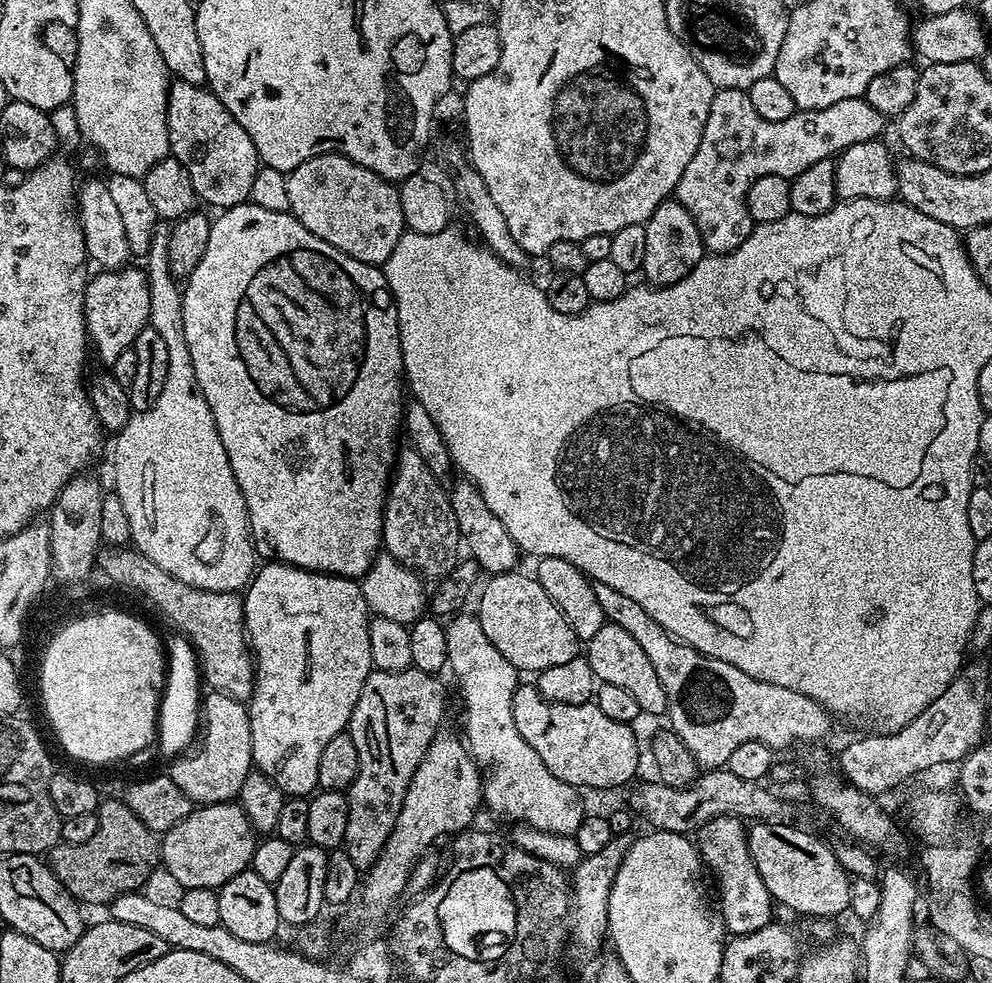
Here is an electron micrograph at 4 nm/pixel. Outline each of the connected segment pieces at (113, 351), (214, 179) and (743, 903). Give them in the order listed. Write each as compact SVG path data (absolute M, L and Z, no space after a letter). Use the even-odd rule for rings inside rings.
M125 266L115 270L100 270L89 279L84 291L84 326L88 330L91 351L101 360L101 365L111 366L125 350L132 347L134 338L142 334L142 330L149 327L150 318L150 286L148 273L143 267L132 268Z
M173 79L168 86L168 151L178 162L182 162L182 166L186 166L186 170L190 174L190 182L194 186L197 197L201 201L204 200L208 204L213 204L216 210L225 208L233 208L239 204L249 203L248 195L250 194L250 186L254 186L254 174L258 174L258 170L262 167L260 156L254 150L254 142L250 142L250 134L246 134L246 130L242 130L242 126L238 126L238 122L234 118L234 114L230 114L230 110L226 110L226 106L222 106L222 102L218 102L218 98L212 92L211 88L198 84L191 84L182 80Z
M733 816L714 818L698 829L694 843L711 879L712 876L716 879L716 888L720 891L718 911L725 929L732 936L741 936L754 934L754 930L762 930L762 926L773 923L774 901L770 890L766 890L766 882L762 882L762 876L754 866L754 858L750 858L745 821Z

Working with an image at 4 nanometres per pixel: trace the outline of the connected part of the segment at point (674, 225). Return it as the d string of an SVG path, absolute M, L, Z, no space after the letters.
M674 198L664 200L650 214L646 230L646 255L642 258L640 272L645 276L649 285L657 288L665 288L668 284L678 282L698 266L698 262L703 260L706 249L702 242L702 234L686 206L682 206Z

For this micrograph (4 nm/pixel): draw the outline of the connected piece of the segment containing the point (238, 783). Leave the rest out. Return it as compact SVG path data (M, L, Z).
M209 691L202 700L202 738L200 749L181 754L171 761L166 768L167 776L172 779L174 786L192 800L193 805L226 804L235 801L242 790L242 782L246 782L246 774L253 771L252 743L250 742L250 718L248 704L242 700L235 700L221 692Z

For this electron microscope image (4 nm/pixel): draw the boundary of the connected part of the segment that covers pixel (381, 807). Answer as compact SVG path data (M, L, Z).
M414 667L401 672L374 670L362 686L362 694L358 694L358 702L350 714L346 731L354 746L358 746L360 769L352 785L346 789L350 818L346 821L346 838L342 848L350 854L354 866L362 870L371 868L382 854L390 834L396 828L406 790L414 778L414 770L418 770L430 742L436 733L441 731L443 724L440 723L444 720L444 703L447 702L448 696L444 693L444 684L440 679L439 675Z

